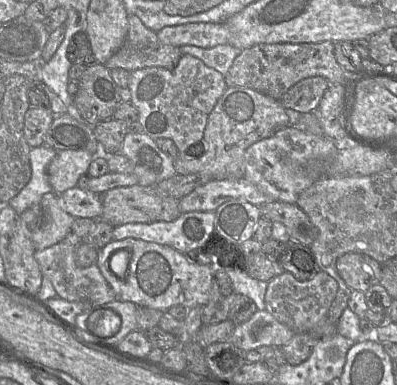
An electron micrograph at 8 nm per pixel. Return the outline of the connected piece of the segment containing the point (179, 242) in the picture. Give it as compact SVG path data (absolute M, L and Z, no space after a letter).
M192 211L171 222L128 223L114 227L112 241L125 238L168 245L183 254L200 247L202 250L216 234L215 213Z

